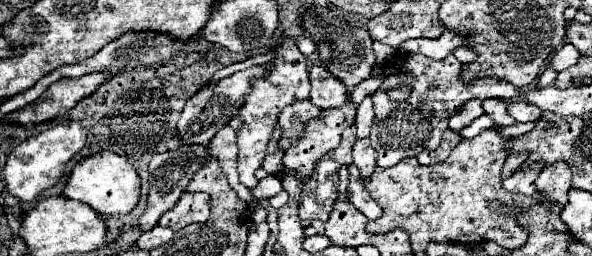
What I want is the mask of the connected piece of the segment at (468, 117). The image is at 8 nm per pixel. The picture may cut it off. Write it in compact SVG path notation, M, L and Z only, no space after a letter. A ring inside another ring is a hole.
M468 101L458 113L454 113L454 117L450 117L450 131L460 133L466 125L476 121L480 115L484 115L480 101Z

